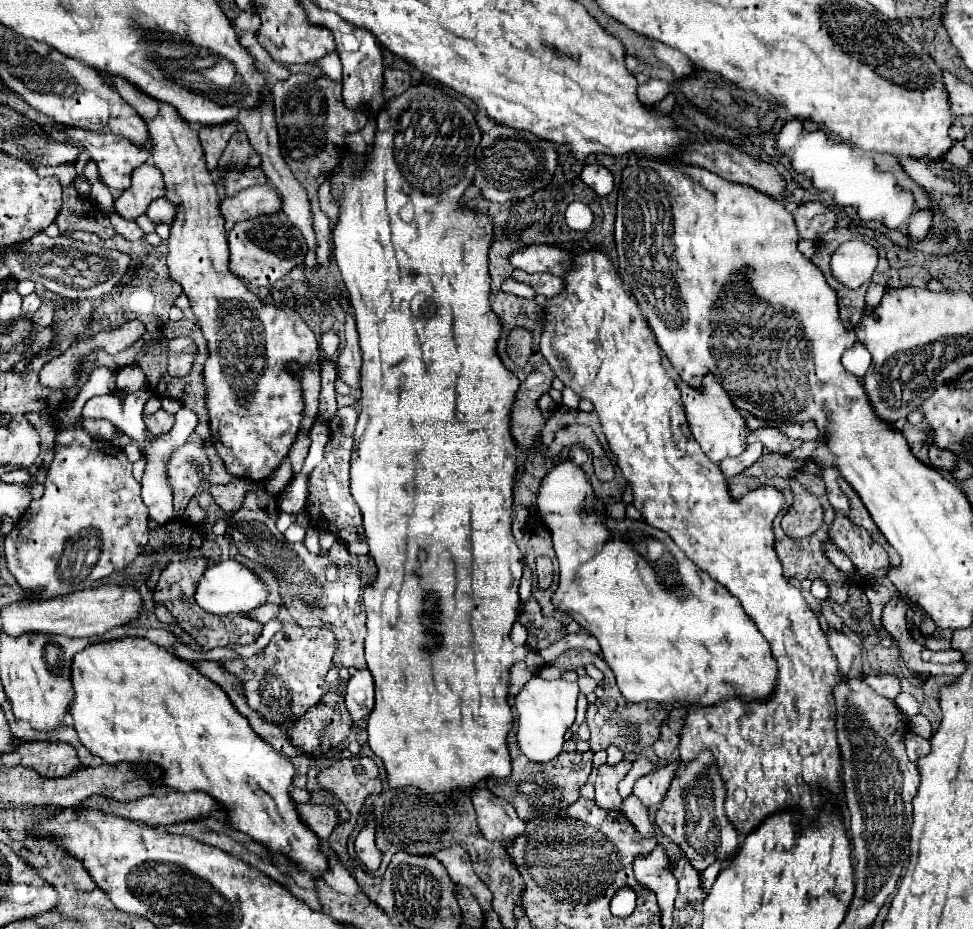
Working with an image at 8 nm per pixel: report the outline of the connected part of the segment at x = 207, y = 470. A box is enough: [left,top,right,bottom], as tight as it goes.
[167,446,211,516]

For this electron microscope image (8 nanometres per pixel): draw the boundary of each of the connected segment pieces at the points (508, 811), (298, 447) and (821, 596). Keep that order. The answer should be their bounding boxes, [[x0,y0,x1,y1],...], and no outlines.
[[471,786,525,842],[289,434,309,476],[811,578,829,600]]

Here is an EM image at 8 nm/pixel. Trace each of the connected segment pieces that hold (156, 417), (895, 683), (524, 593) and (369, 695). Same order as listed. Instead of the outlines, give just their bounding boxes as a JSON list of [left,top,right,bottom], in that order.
[[145,410,173,436],[867,674,901,698],[519,566,531,602],[345,668,375,724]]

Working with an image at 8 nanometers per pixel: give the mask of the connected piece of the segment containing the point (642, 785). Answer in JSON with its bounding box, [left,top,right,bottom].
[633,762,677,808]

